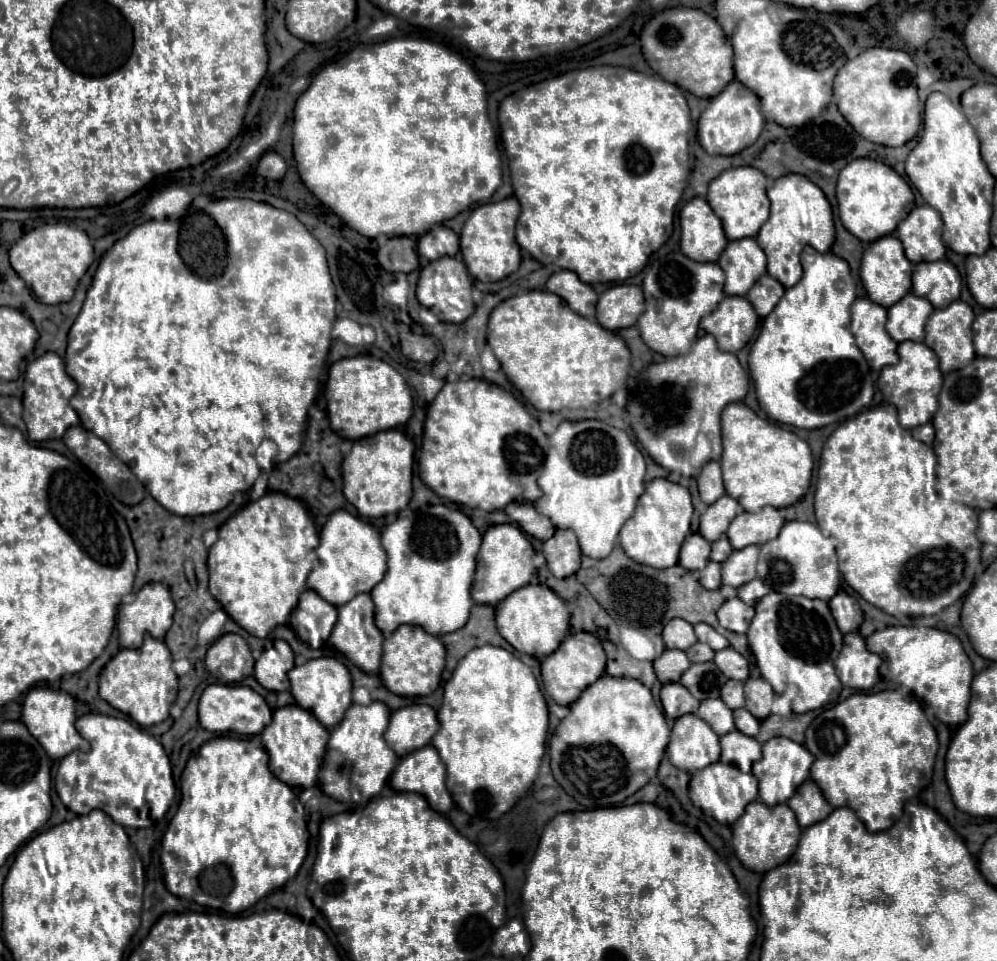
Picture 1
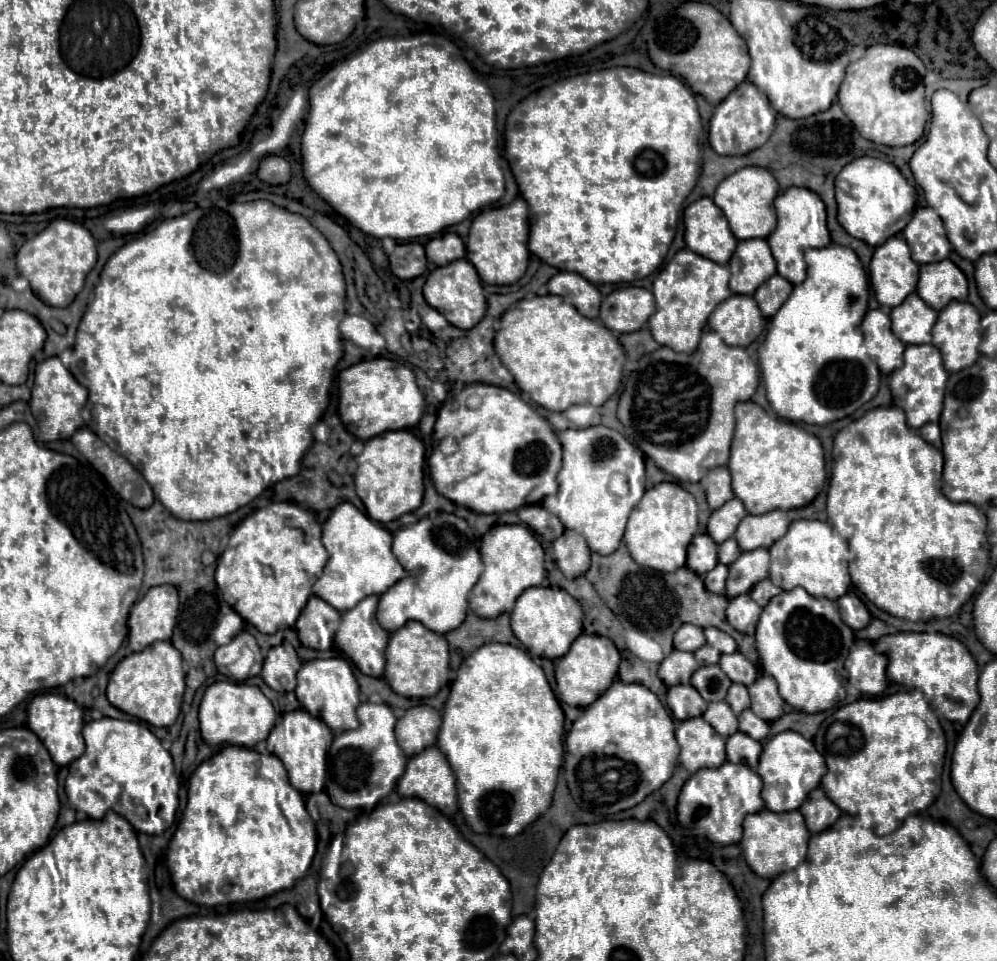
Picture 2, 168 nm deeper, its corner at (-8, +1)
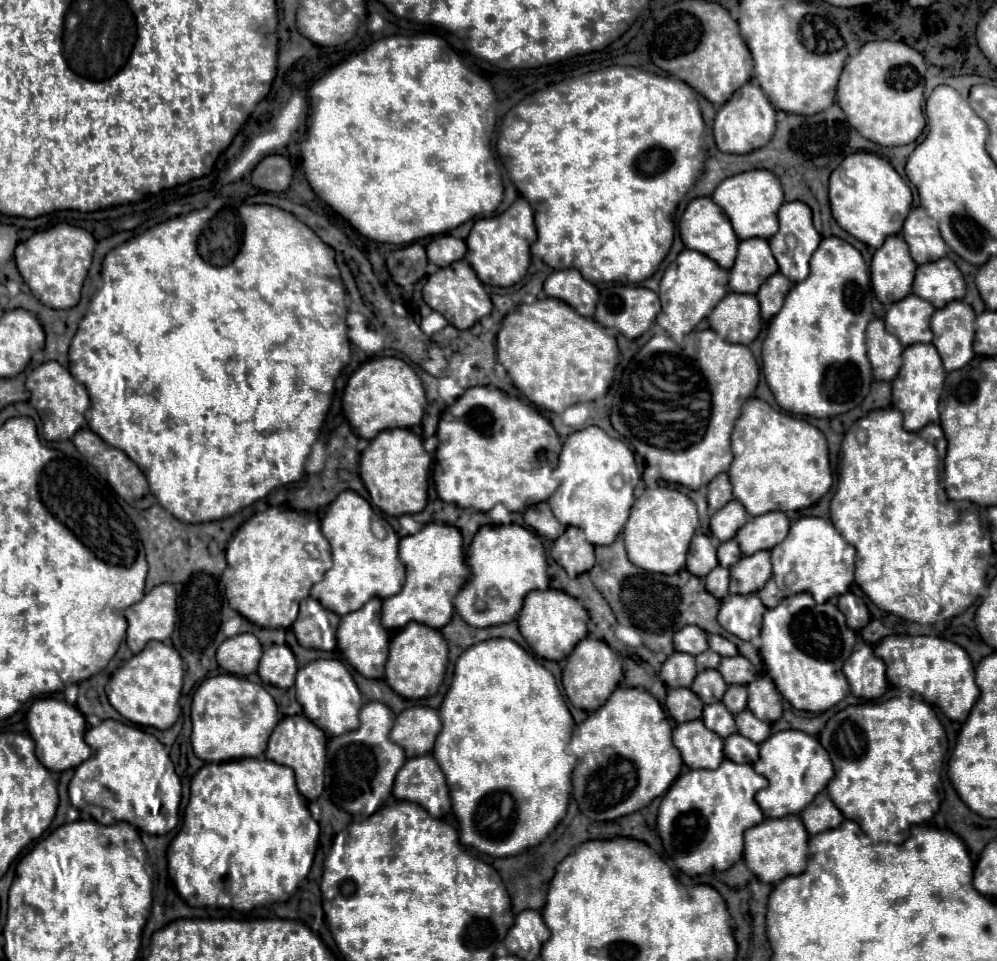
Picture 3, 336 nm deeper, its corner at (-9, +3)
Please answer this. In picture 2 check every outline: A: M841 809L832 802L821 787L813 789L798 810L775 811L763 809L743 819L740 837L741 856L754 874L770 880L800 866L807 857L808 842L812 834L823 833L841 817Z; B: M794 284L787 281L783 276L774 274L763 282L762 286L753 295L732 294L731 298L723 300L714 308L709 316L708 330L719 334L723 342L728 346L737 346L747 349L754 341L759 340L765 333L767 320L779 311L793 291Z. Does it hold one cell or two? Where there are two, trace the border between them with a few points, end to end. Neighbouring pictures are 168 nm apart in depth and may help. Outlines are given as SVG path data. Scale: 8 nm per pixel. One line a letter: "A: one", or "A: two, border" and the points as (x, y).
A: two, border (798, 809), (798, 812), (805, 820), (806, 827), (812, 833)
B: two, border (753, 295), (752, 297), (757, 302), (758, 308), (766, 320)

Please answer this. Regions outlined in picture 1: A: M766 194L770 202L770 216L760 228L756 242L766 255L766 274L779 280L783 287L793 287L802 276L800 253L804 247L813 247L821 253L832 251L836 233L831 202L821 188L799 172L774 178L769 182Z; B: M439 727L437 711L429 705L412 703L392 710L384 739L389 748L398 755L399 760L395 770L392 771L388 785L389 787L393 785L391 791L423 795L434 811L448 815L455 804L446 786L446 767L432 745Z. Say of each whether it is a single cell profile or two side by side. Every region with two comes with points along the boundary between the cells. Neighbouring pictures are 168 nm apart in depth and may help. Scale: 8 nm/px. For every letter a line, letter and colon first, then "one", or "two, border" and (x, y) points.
A: one
B: two, border (431, 744), (421, 746), (399, 759)

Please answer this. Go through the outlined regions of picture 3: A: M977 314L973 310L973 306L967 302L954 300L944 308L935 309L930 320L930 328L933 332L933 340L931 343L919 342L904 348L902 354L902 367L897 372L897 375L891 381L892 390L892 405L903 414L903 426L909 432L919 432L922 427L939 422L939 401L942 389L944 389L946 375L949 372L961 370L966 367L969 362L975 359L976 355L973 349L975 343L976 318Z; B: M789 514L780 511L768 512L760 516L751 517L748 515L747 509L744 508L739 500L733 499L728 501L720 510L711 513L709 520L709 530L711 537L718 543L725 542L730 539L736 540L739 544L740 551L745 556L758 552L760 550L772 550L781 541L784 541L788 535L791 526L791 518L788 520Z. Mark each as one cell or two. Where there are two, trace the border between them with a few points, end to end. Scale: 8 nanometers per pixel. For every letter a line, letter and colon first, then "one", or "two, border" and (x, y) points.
A: two, border (931, 342), (939, 354), (943, 368), (947, 372)
B: two, border (750, 516), (747, 522), (733, 535), (733, 538)

